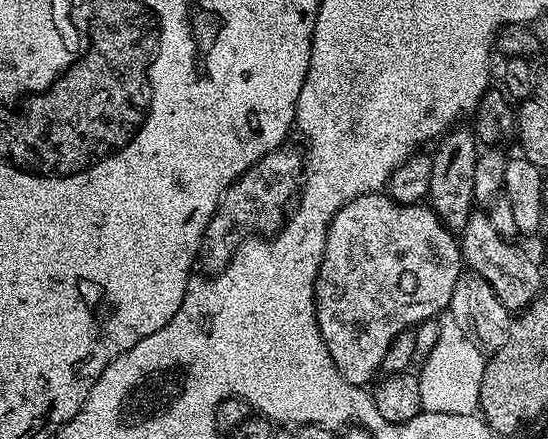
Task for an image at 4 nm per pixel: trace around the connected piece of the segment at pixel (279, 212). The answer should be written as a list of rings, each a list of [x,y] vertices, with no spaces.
[[[289,148],[272,149],[263,155],[263,159],[256,161],[238,181],[227,187],[213,212],[211,223],[205,228],[199,254],[200,268],[202,265],[205,271],[224,269],[225,264],[232,259],[233,252],[248,237],[276,234],[285,224],[287,210],[294,204],[303,180],[302,150]]]

